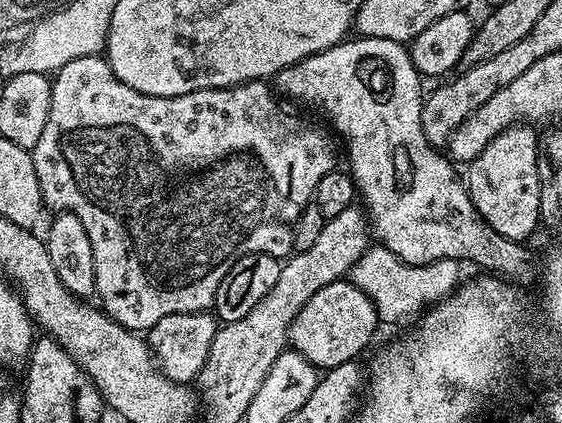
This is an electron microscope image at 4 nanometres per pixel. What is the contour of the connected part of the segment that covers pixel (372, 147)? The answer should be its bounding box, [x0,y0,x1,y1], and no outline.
[276,38,536,286]

